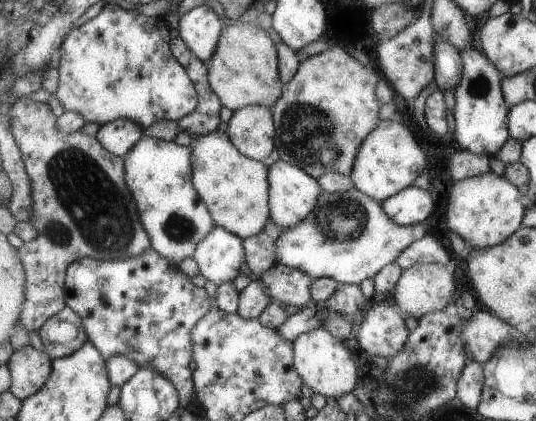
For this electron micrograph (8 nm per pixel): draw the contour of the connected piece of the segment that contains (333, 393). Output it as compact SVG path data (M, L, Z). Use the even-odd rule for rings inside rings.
M325 326L305 332L293 342L295 344L295 365L303 377L303 382L315 393L320 393L326 398L342 398L356 390L360 374L358 366L352 358L350 350L337 336L334 336Z

